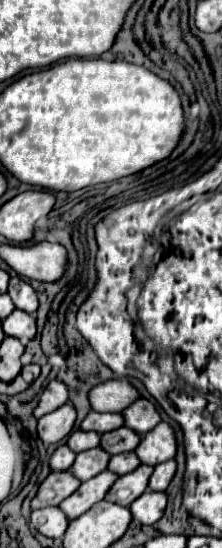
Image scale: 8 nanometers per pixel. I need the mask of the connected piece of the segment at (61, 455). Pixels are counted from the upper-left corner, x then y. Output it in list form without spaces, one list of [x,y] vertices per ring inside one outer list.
[[[58,446],[54,452],[52,452],[52,456],[50,456],[50,460],[48,460],[48,464],[50,464],[50,470],[68,470],[70,468],[70,464],[74,462],[74,452],[70,452],[70,448],[64,448],[64,446]]]

